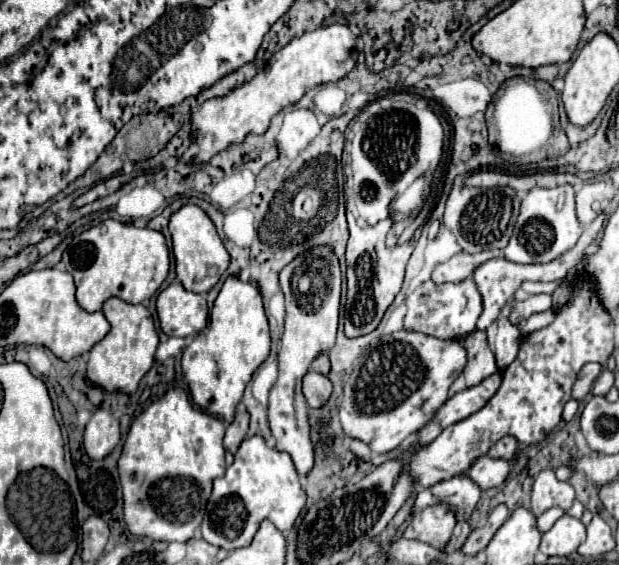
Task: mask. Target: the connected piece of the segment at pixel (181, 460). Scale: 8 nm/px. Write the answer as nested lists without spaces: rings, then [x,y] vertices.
[[[182,388],[168,390],[162,398],[152,402],[142,414],[134,418],[118,460],[124,494],[124,522],[134,536],[146,536],[164,542],[186,542],[196,536],[212,492],[212,480],[222,476],[226,470],[222,446],[224,430],[224,422],[192,406],[188,394]]]

